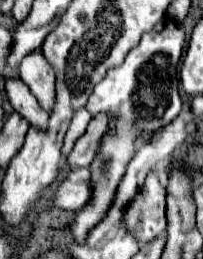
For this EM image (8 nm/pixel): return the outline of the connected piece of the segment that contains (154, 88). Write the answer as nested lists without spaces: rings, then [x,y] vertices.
[[[165,17],[155,29],[143,33],[139,45],[127,53],[123,65],[109,69],[107,75],[95,85],[87,101],[87,111],[91,117],[97,113],[107,113],[109,131],[103,135],[101,147],[89,165],[91,199],[79,211],[75,211],[75,217],[69,221],[75,243],[85,243],[89,231],[107,217],[117,195],[119,181],[123,179],[127,165],[137,151],[137,141],[149,133],[159,131],[181,113],[181,97],[177,91],[177,63],[183,53],[183,41],[185,31],[181,23]]]

